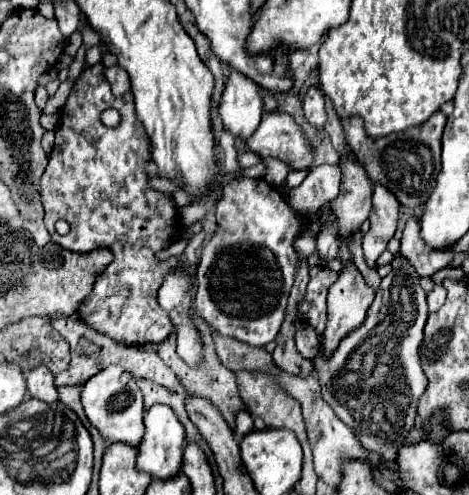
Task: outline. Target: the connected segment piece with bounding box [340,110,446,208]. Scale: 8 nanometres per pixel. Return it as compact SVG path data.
M438 110L422 126L412 126L402 134L390 134L386 138L370 138L362 126L362 118L340 118L348 146L358 160L366 166L366 172L374 184L386 186L396 194L400 204L408 208L422 206L436 186L440 174L440 138L444 132L446 116Z

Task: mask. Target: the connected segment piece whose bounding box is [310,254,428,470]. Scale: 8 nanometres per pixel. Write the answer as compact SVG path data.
M394 254L392 272L382 280L376 298L368 308L366 322L358 330L352 330L338 344L334 354L330 354L330 358L316 356L314 360L310 360L316 368L316 378L322 386L324 400L334 408L338 418L342 418L342 422L346 422L346 426L350 426L356 432L362 446L378 454L378 458L384 462L388 470L396 470L398 450L406 446L408 434L416 426L418 398L426 390L426 376L422 372L418 354L426 318L428 318L428 304L426 304L426 292L420 288L420 276L414 274L410 262L402 262L402 258Z

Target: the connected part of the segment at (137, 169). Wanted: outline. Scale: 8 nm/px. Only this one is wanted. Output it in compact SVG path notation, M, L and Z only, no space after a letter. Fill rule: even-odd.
M96 64L94 68L84 70L74 82L70 100L72 102L66 102L66 106L60 110L60 126L56 130L54 150L40 180L42 206L46 210L46 230L50 232L52 242L74 252L90 252L96 248L110 248L114 252L114 262L104 270L104 274L98 276L98 286L94 286L92 294L80 306L80 316L88 326L128 346L162 342L170 336L174 324L170 322L170 316L162 310L162 306L158 306L158 286L164 282L166 274L184 266L180 256L172 256L168 260L158 258L158 252L168 248L172 240L180 238L182 224L178 222L174 200L170 194L158 192L148 184L150 178L144 170L144 164L152 160L150 138L134 114L132 92L126 92L126 96L122 98L114 98L110 84L100 72L100 64ZM106 108L116 108L120 112L122 120L116 128L106 128L100 122L100 114ZM60 218L70 222L70 234L66 236L60 236L54 230L54 224Z

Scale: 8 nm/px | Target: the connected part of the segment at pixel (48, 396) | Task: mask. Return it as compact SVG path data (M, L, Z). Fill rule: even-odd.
M36 366L28 372L28 392L34 398L40 398L44 402L56 402L58 390L54 384L54 374L46 366Z

